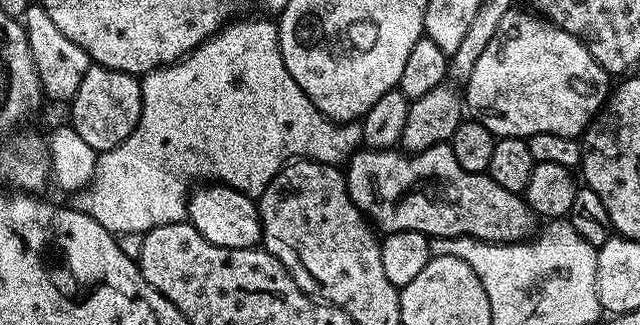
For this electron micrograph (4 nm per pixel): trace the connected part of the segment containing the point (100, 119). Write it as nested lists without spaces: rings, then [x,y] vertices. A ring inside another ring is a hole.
[[[90,64],[71,102],[71,124],[88,146],[98,151],[113,149],[136,130],[141,115],[141,84],[134,74]]]

